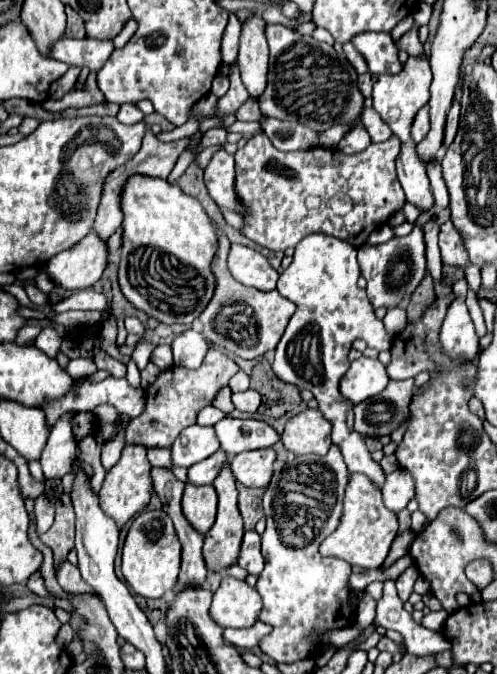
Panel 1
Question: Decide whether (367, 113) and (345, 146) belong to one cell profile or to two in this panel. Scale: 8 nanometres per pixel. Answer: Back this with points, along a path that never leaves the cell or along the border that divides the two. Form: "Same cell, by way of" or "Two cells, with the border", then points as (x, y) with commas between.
Two cells, with the border (359, 122), (364, 124), (364, 126), (366, 127), (366, 130), (368, 131), (370, 138), (372, 139), (372, 143)

